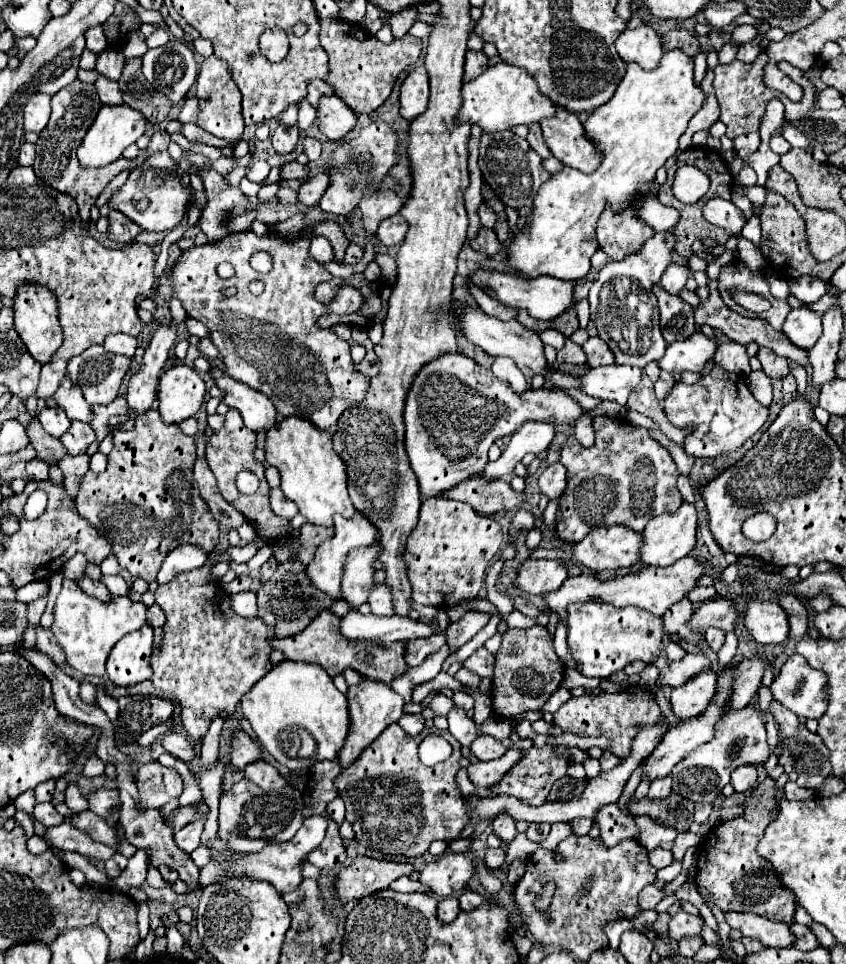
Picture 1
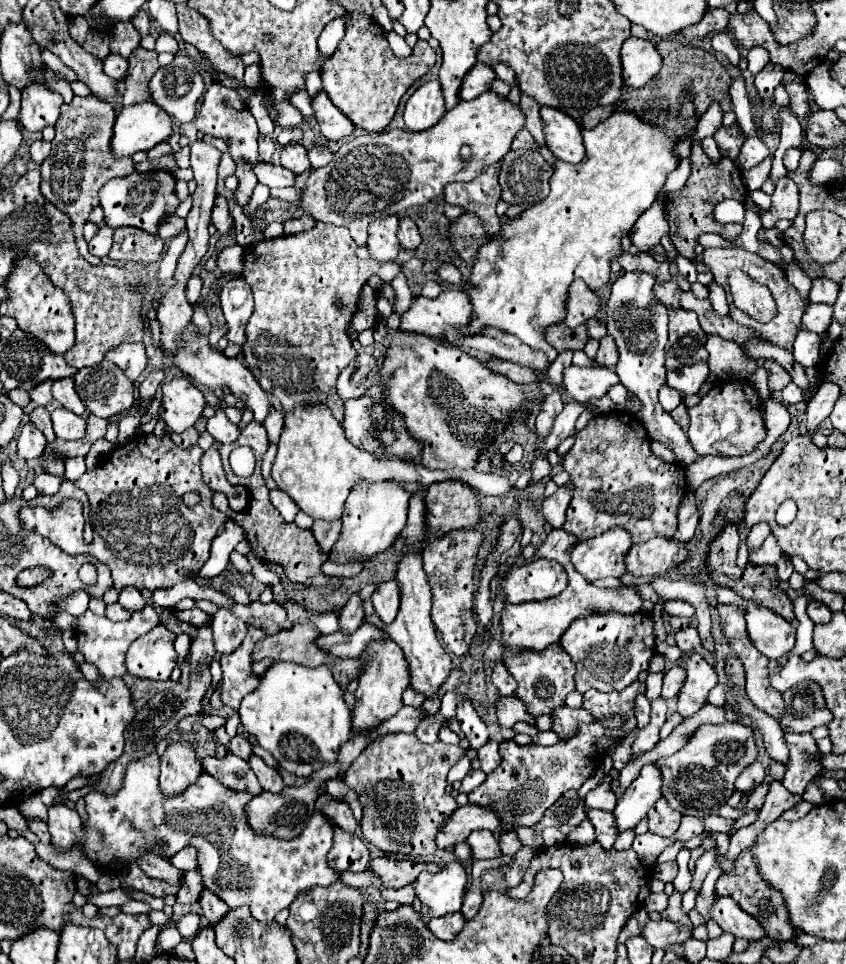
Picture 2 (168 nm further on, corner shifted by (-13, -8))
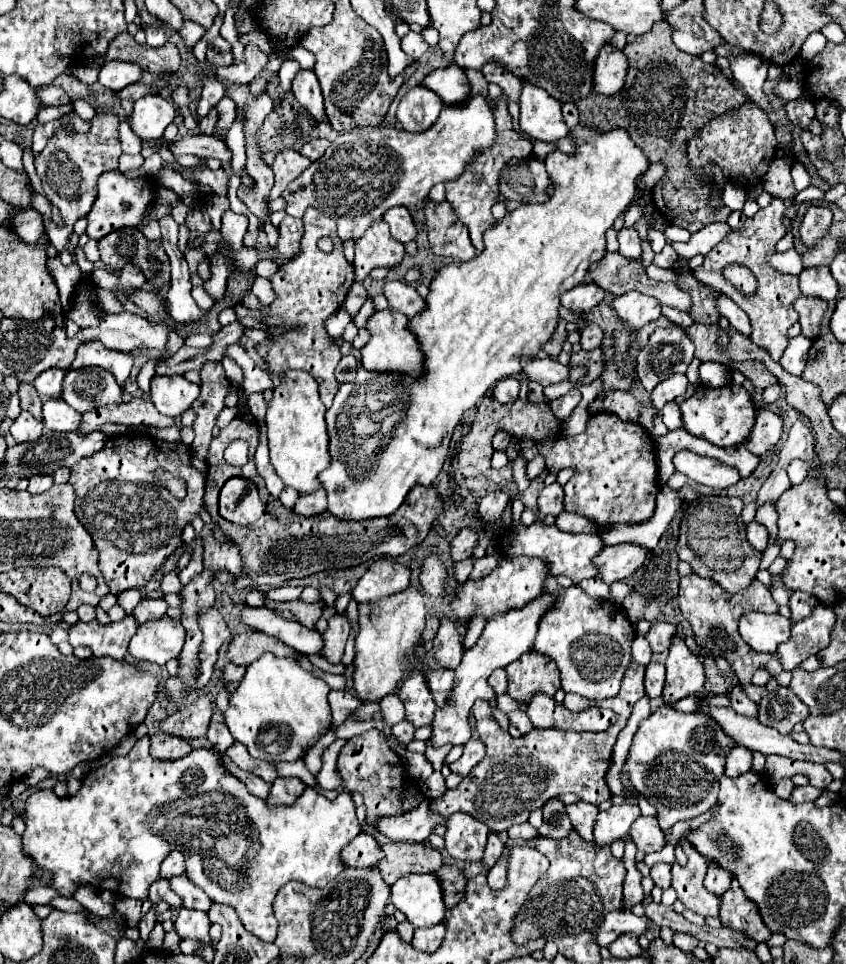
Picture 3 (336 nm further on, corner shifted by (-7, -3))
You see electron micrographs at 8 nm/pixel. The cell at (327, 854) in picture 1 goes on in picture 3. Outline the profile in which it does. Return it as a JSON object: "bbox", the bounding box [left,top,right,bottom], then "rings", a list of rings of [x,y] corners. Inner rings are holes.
{"bbox":[342,832,382,868],"rings":[[[360,832],[344,850],[342,862],[352,868],[372,868],[382,860],[382,850],[372,834]]]}

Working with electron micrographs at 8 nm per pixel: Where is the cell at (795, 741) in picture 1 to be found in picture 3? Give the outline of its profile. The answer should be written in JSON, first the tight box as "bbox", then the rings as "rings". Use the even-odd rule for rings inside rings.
{"bbox":[678,576,778,702],"rings":[[[690,576],[690,578],[682,578],[680,580],[680,594],[678,594],[678,602],[682,608],[684,618],[692,624],[696,642],[708,646],[712,652],[724,656],[732,668],[734,674],[740,682],[740,686],[744,688],[746,696],[754,702],[762,700],[762,694],[766,692],[764,686],[756,686],[752,684],[752,676],[754,672],[760,668],[760,664],[764,664],[764,660],[776,660],[772,654],[758,654],[756,650],[750,650],[750,646],[746,646],[746,642],[740,638],[738,634],[738,620],[744,612],[764,612],[773,614],[778,612],[778,604],[774,602],[772,594],[766,590],[766,586],[762,586],[758,580],[744,592],[738,594],[730,594],[724,588],[720,588],[716,582],[712,582],[710,578],[700,578],[700,576]]]}

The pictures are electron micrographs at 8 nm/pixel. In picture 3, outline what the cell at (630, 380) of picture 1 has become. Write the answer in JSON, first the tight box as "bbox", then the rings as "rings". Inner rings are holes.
{"bbox":[522,358,570,386],"rings":[[[522,358],[522,366],[524,366],[524,372],[540,382],[542,386],[550,386],[550,384],[556,384],[556,382],[562,382],[562,380],[568,380],[570,378],[570,372],[568,372],[568,366],[562,366],[558,360],[552,360],[552,358]]]}

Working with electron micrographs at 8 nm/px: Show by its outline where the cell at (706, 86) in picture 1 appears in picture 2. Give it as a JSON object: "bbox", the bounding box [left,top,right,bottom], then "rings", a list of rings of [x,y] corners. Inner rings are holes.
{"bbox":[656,159,690,201],"rings":[[[682,159],[680,167],[678,167],[676,171],[672,171],[672,175],[668,175],[668,179],[666,179],[666,183],[662,185],[662,189],[660,189],[658,197],[656,197],[656,201],[660,201],[660,199],[662,199],[666,193],[670,193],[670,191],[682,189],[684,183],[686,183],[686,179],[688,179],[688,175],[690,175],[690,159]]]}

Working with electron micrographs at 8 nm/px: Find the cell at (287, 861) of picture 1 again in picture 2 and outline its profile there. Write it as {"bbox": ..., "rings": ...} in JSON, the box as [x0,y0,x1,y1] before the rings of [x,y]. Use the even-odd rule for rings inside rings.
{"bbox":[48,751,340,925],"rings":[[[152,751],[150,755],[136,759],[126,767],[124,781],[122,781],[122,787],[118,793],[104,795],[94,790],[84,797],[88,813],[87,821],[82,821],[74,809],[68,809],[62,803],[52,805],[48,809],[50,843],[60,851],[82,843],[84,855],[92,857],[92,863],[108,873],[118,873],[126,865],[138,863],[140,855],[144,855],[144,853],[152,853],[152,855],[170,859],[180,849],[190,845],[198,851],[198,869],[202,875],[204,889],[218,895],[232,909],[246,905],[256,921],[270,925],[274,915],[278,911],[286,909],[300,891],[304,891],[308,887],[316,887],[316,885],[328,887],[340,879],[340,873],[336,869],[328,867],[328,863],[326,863],[326,855],[332,849],[332,837],[334,837],[336,823],[334,823],[334,819],[316,811],[308,819],[304,831],[298,837],[294,837],[292,841],[284,841],[274,835],[262,835],[262,833],[256,833],[248,825],[244,809],[250,803],[250,799],[252,799],[250,793],[240,793],[240,791],[228,789],[218,779],[214,779],[210,773],[202,773],[196,779],[196,783],[192,783],[178,797],[166,797],[158,785],[158,753]]]}

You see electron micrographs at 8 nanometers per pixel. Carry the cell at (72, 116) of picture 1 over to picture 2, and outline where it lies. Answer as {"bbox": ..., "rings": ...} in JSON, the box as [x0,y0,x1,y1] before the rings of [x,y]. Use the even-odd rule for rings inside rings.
{"bbox":[40,95,134,266],"rings":[[[94,95],[74,97],[72,103],[68,105],[64,103],[60,119],[56,123],[56,137],[52,141],[52,151],[40,165],[42,195],[70,219],[79,254],[94,266],[101,264],[101,258],[89,252],[88,243],[82,237],[86,217],[98,205],[98,191],[102,183],[106,183],[112,177],[128,175],[134,171],[134,161],[130,157],[112,157],[110,141],[114,135],[112,131],[114,121],[116,113],[112,103],[96,99]]]}

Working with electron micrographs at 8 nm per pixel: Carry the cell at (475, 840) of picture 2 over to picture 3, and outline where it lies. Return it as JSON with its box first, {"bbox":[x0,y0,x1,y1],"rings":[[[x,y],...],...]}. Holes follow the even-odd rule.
{"bbox":[446,814,490,862],"rings":[[[452,814],[446,818],[446,852],[464,862],[480,862],[490,828],[468,814]]]}

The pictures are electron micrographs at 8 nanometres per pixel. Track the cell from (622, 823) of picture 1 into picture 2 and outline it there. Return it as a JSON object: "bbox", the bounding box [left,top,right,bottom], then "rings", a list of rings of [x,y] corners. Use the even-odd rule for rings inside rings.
{"bbox":[586,809,618,849],"rings":[[[588,809],[588,811],[586,811],[586,819],[594,825],[596,841],[598,841],[604,849],[612,849],[612,847],[614,847],[614,841],[616,841],[616,837],[618,837],[614,815],[612,815],[610,811]]]}

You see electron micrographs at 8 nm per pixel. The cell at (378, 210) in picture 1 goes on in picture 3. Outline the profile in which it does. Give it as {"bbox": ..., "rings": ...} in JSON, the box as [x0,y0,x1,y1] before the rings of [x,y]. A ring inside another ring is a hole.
{"bbox":[356,220,404,280],"rings":[[[384,220],[372,222],[362,238],[356,240],[356,280],[364,280],[374,268],[388,266],[394,268],[404,258],[404,246],[390,236],[390,230]]]}

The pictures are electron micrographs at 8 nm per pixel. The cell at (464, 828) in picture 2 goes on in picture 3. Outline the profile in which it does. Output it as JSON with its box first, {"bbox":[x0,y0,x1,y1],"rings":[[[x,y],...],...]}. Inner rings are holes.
{"bbox":[376,796,446,842],"rings":[[[424,796],[422,802],[410,810],[408,814],[382,818],[376,824],[376,830],[386,834],[392,840],[406,840],[406,842],[426,842],[428,836],[434,832],[438,824],[446,824],[446,818],[440,814],[432,814],[430,810],[430,796]]]}

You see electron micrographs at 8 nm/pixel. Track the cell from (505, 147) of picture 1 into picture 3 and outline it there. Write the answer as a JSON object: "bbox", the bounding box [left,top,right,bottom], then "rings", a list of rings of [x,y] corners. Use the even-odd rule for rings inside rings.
{"bbox":[500,156,550,202],"rings":[[[530,156],[530,158],[524,158],[524,160],[510,160],[504,168],[502,168],[502,174],[500,174],[500,194],[506,198],[506,200],[512,200],[512,202],[542,202],[546,196],[544,196],[544,188],[550,184],[548,180],[548,174],[546,174],[546,168],[544,168],[544,162]]]}

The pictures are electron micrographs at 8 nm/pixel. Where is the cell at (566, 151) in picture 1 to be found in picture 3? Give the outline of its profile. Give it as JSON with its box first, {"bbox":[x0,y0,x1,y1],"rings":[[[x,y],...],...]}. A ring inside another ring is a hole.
{"bbox":[520,82,568,142],"rings":[[[524,82],[520,96],[520,130],[542,142],[566,138],[568,128],[560,112],[560,102],[550,98],[546,90]]]}

